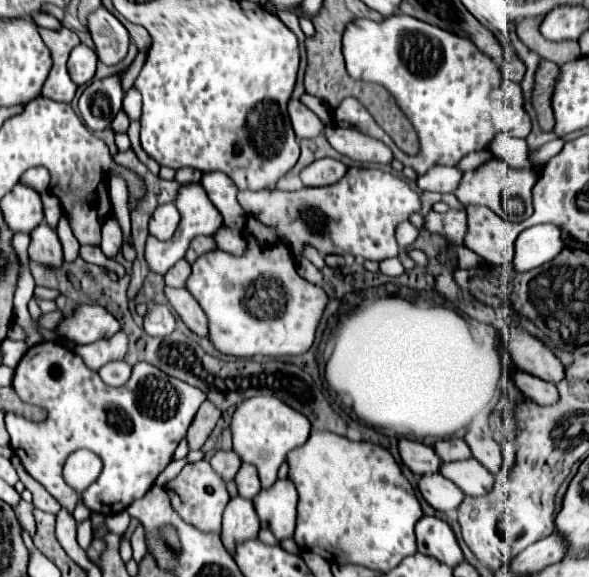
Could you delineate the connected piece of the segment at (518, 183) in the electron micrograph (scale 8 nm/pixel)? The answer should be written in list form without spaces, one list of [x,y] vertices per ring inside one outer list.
[[[490,159],[488,163],[476,167],[474,171],[466,171],[458,183],[458,187],[454,189],[454,195],[456,199],[462,203],[462,205],[470,205],[470,203],[478,203],[478,205],[486,205],[490,207],[494,213],[498,213],[502,219],[510,219],[514,221],[516,217],[508,215],[504,209],[502,209],[502,195],[506,193],[506,197],[522,197],[524,203],[526,203],[526,213],[520,217],[520,219],[526,219],[532,215],[532,187],[536,183],[536,171],[534,169],[512,169],[508,163],[504,163],[502,159]]]

